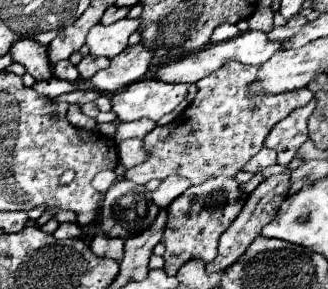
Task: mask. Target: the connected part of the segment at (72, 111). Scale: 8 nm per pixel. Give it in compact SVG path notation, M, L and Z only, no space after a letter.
M78 104L69 106L66 118L73 126L80 129L91 130L97 125L94 118L90 118L82 113L81 105Z

